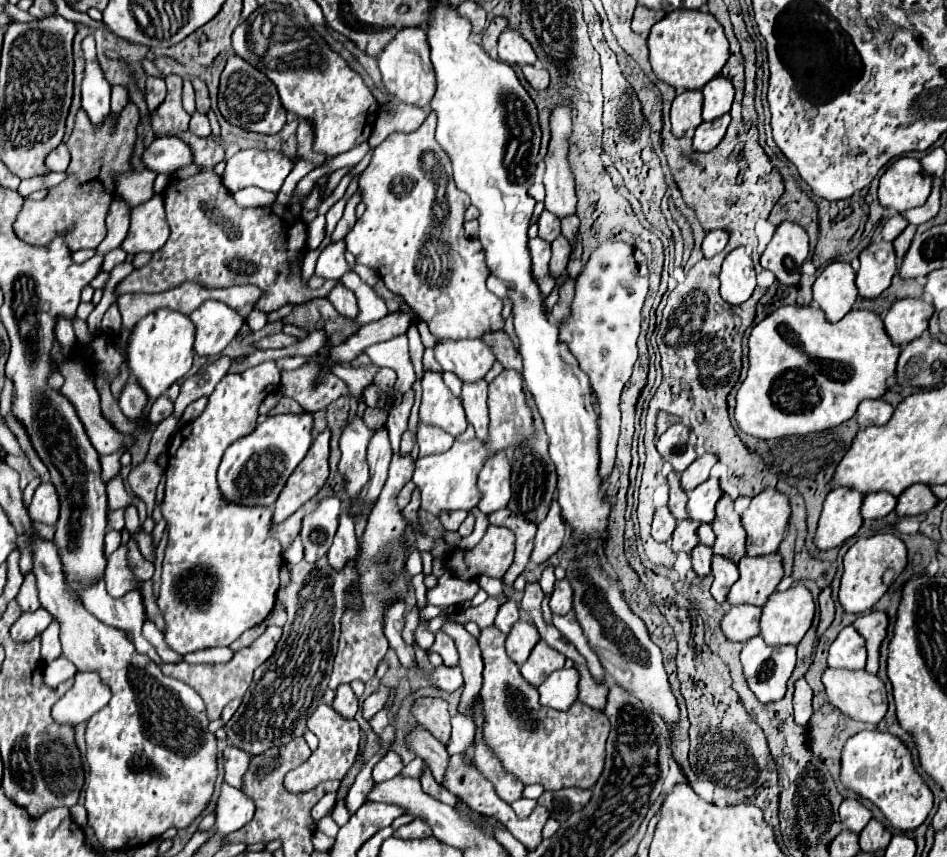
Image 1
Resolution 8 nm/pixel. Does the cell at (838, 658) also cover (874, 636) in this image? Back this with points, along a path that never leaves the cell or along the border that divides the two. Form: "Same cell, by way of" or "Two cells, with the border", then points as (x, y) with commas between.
Two cells, with the border (853, 624), (855, 626), (855, 629), (865, 638), (866, 641), (867, 662), (865, 669)

